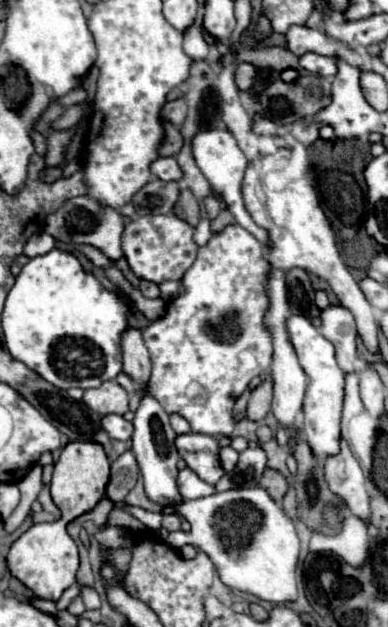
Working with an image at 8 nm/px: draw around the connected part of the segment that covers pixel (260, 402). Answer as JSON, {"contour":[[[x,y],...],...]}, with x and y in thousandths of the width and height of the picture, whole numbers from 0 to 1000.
{"contour":[[[683,603],[662,619],[647,622],[647,635],[637,644],[637,670],[652,673],[678,670],[698,654],[698,635],[704,635],[704,609]]]}

